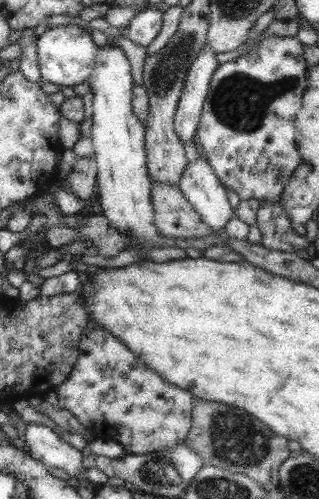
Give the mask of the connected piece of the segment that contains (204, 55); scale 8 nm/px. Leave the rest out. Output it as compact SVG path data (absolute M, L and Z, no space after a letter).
M203 44L187 69L173 120L173 131L181 143L192 141L195 128L198 127L207 88L215 69L218 69L215 54L213 47Z

